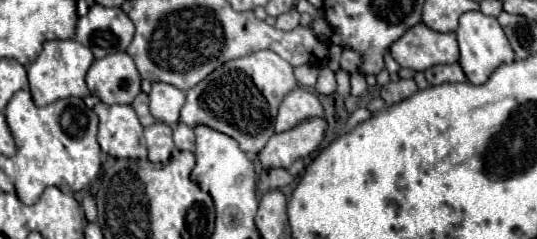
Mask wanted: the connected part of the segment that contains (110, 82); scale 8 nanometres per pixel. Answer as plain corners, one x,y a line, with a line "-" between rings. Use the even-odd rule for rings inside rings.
119,51
93,61
87,71
87,87
91,95
97,93
97,97
107,105
129,105
141,91
141,75
135,61

